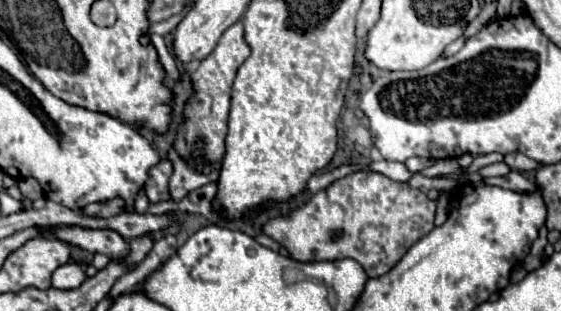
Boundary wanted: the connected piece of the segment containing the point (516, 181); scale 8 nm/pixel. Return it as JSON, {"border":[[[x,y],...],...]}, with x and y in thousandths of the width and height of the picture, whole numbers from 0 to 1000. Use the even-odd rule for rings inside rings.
{"border":[[[907,550],[897,569],[868,569],[861,576],[868,595],[889,595],[897,608],[911,608],[911,614],[950,614],[954,588],[939,582],[925,550]]]}

